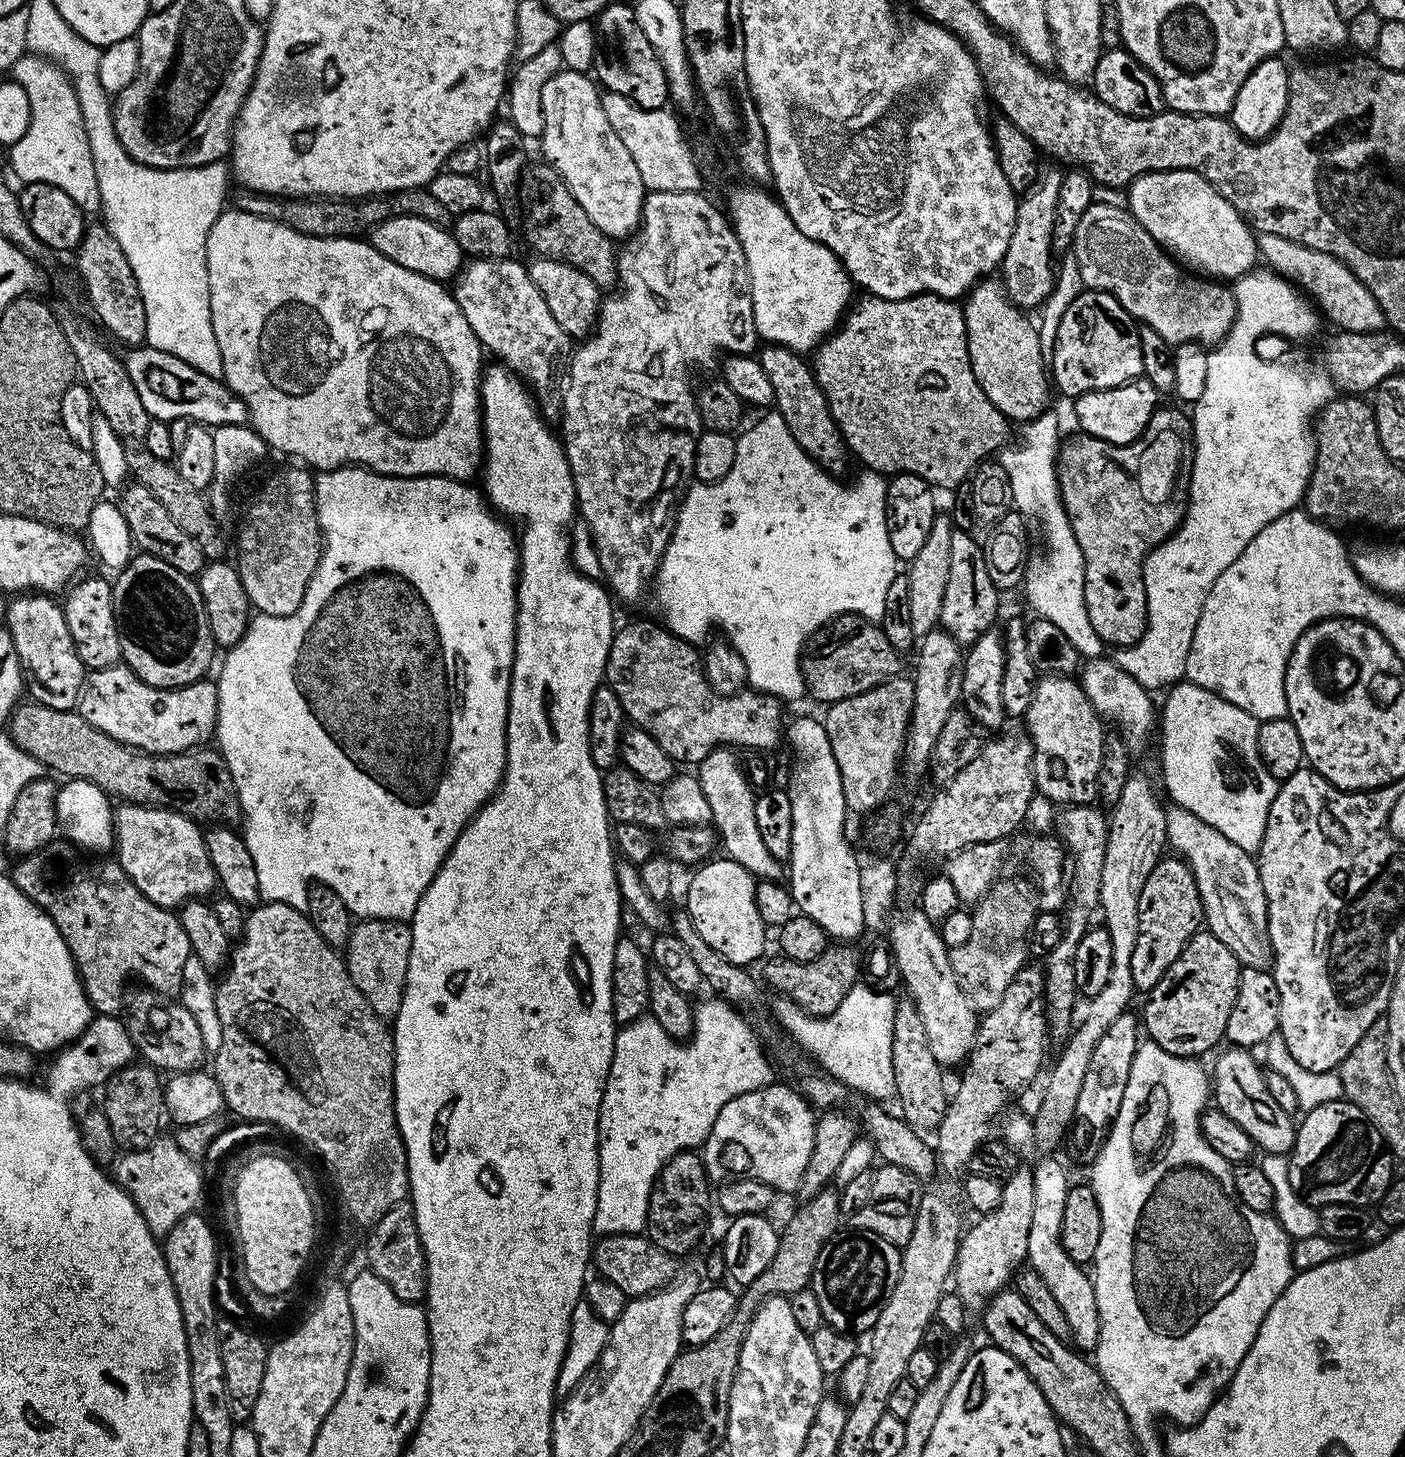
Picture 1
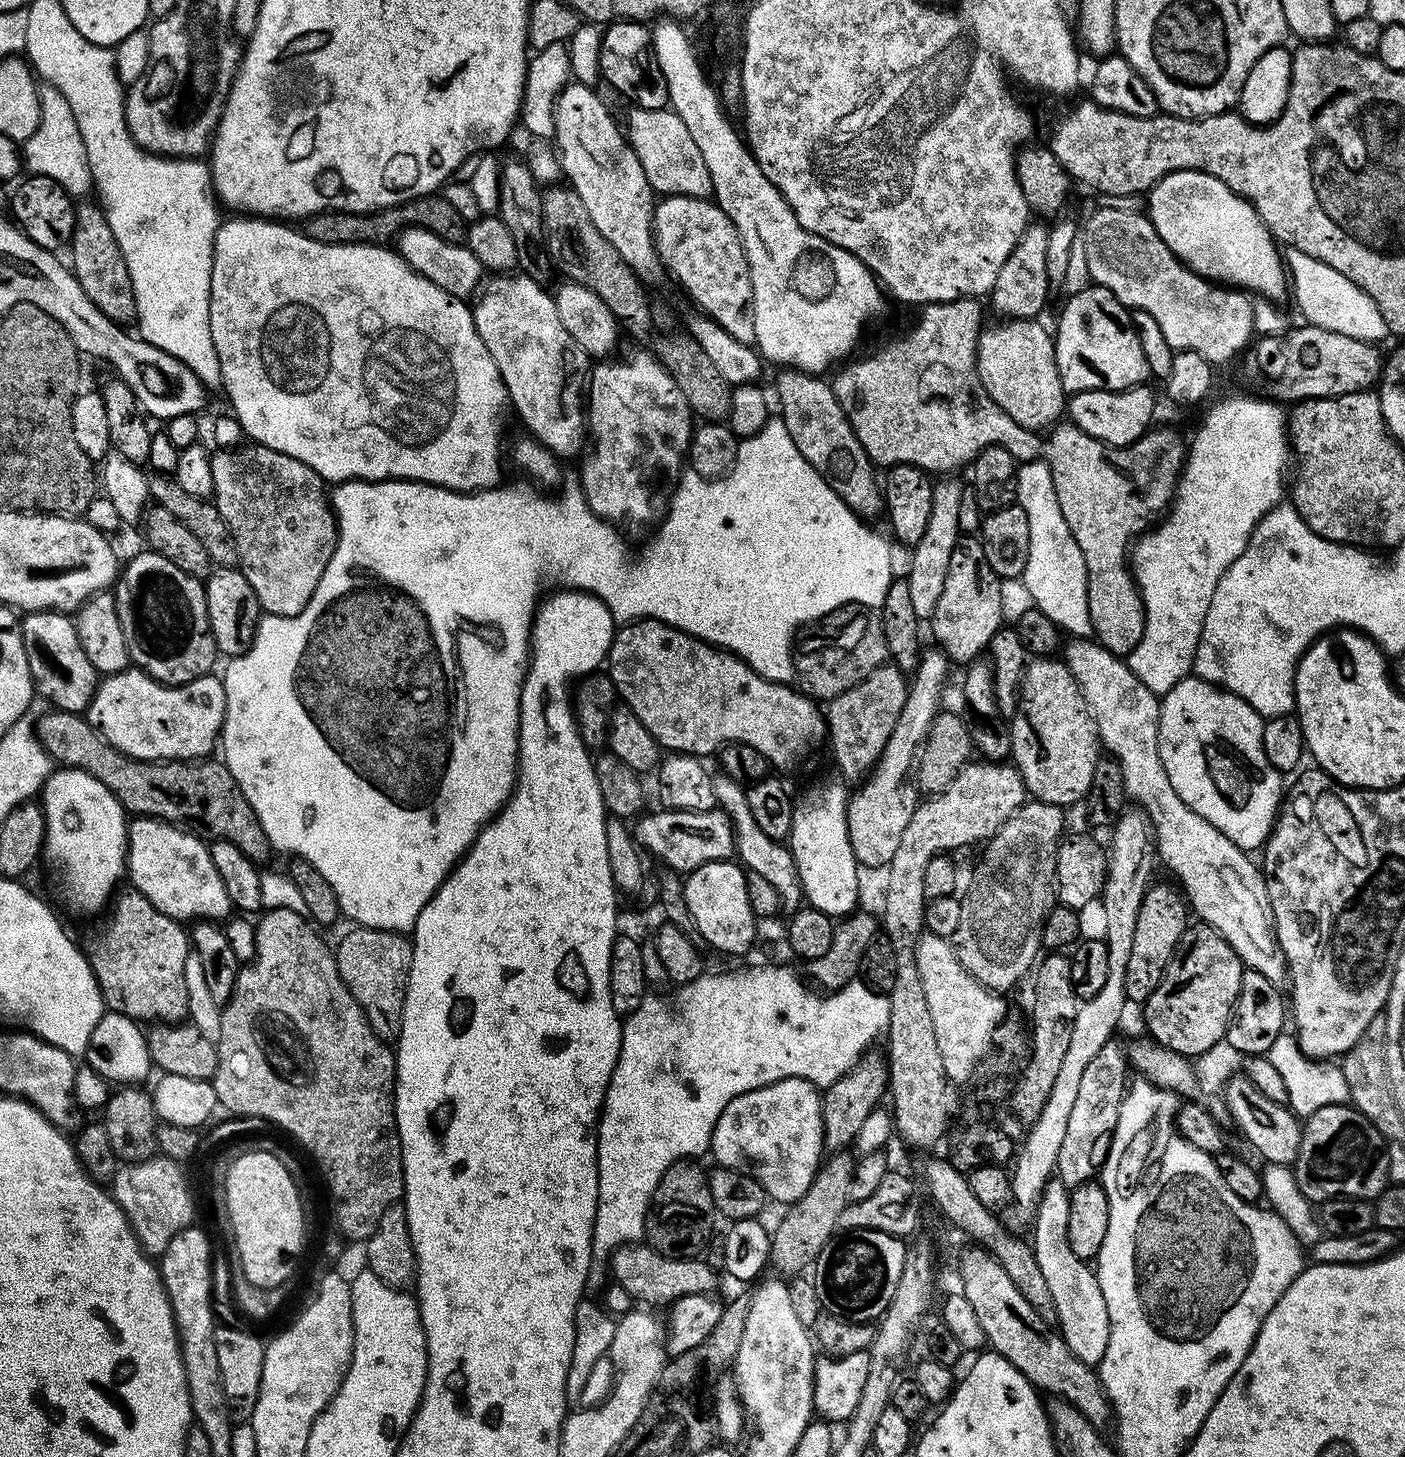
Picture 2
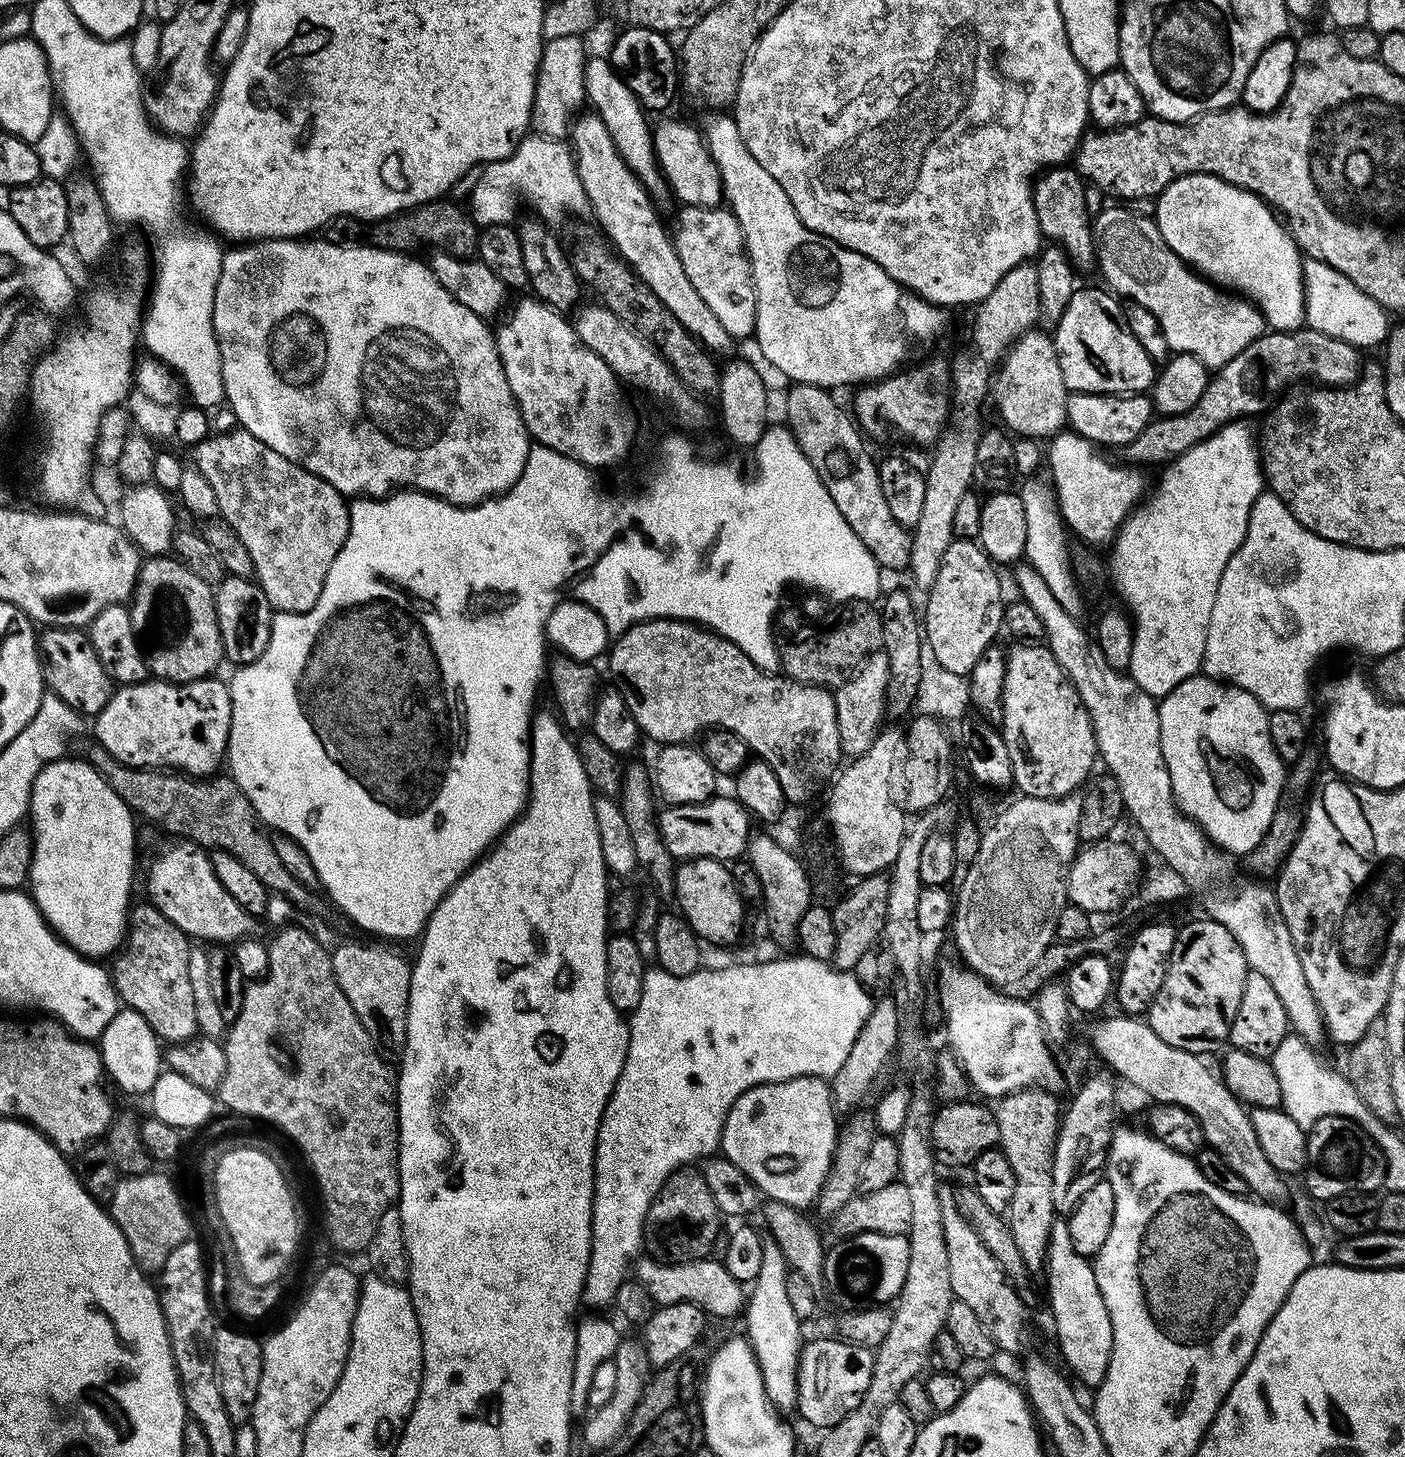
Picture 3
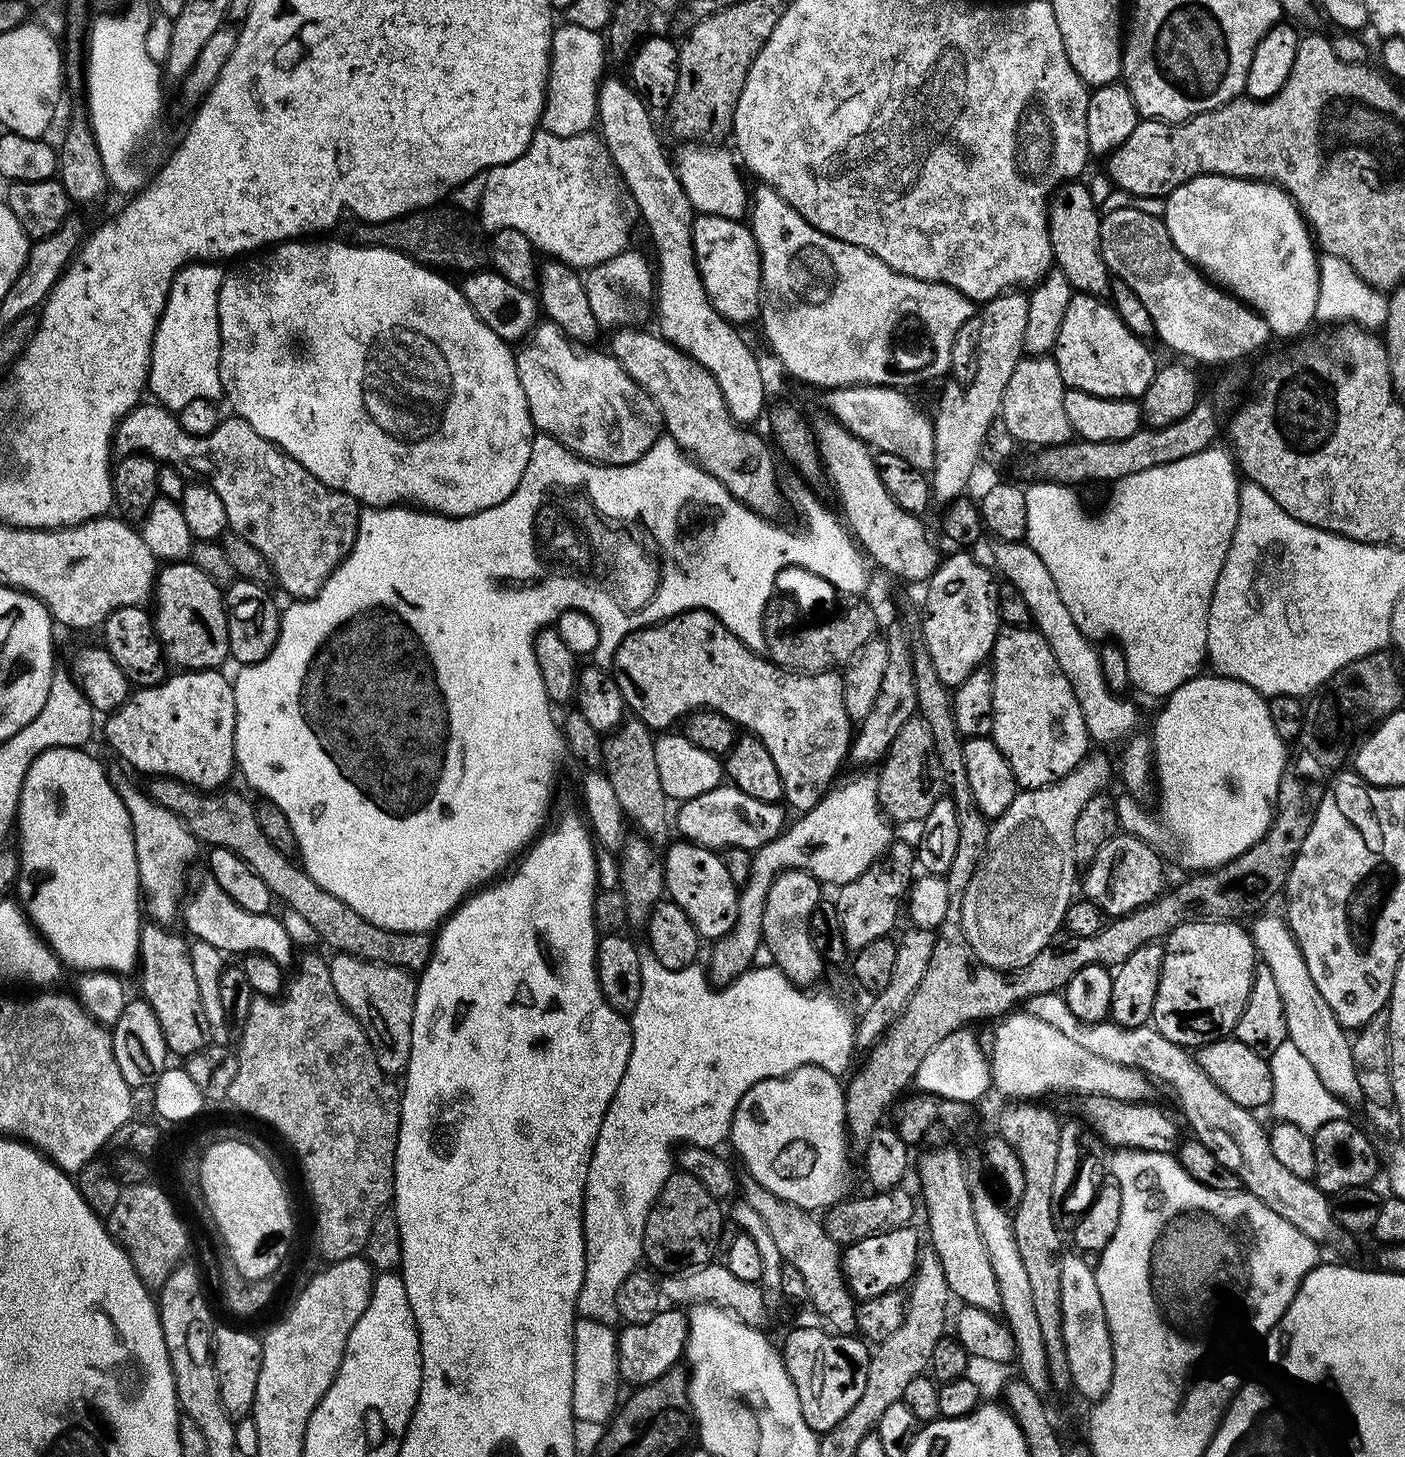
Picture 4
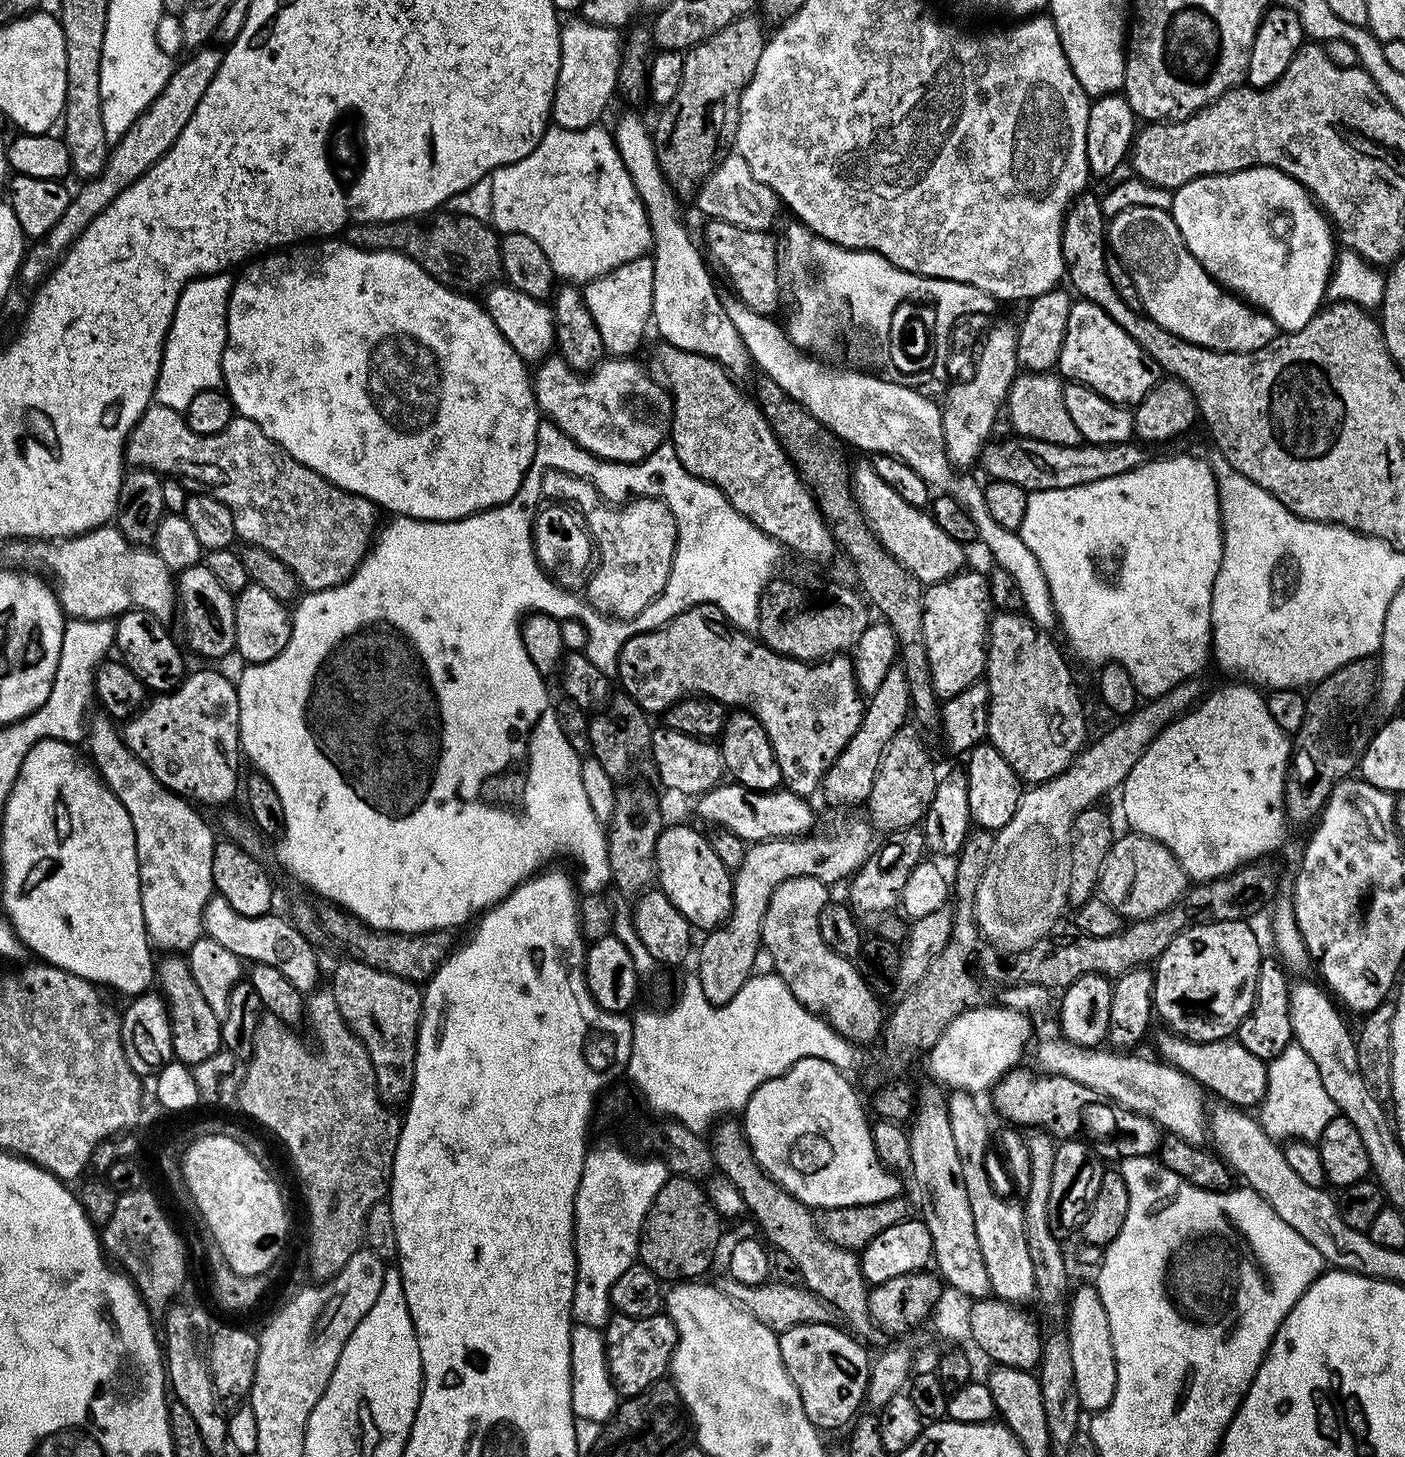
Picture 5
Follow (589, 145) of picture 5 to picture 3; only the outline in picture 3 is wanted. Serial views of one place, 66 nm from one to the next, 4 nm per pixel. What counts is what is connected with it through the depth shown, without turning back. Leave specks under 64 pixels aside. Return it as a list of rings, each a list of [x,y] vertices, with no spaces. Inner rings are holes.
[[[529,134],[520,141],[512,155],[483,165],[482,178],[478,178],[478,186],[474,186],[470,197],[470,215],[481,229],[491,224],[512,224],[517,219],[516,207],[520,199],[524,199],[533,208],[531,211],[544,222],[560,220],[564,212],[585,211],[586,197],[576,173],[574,153],[564,140]]]

